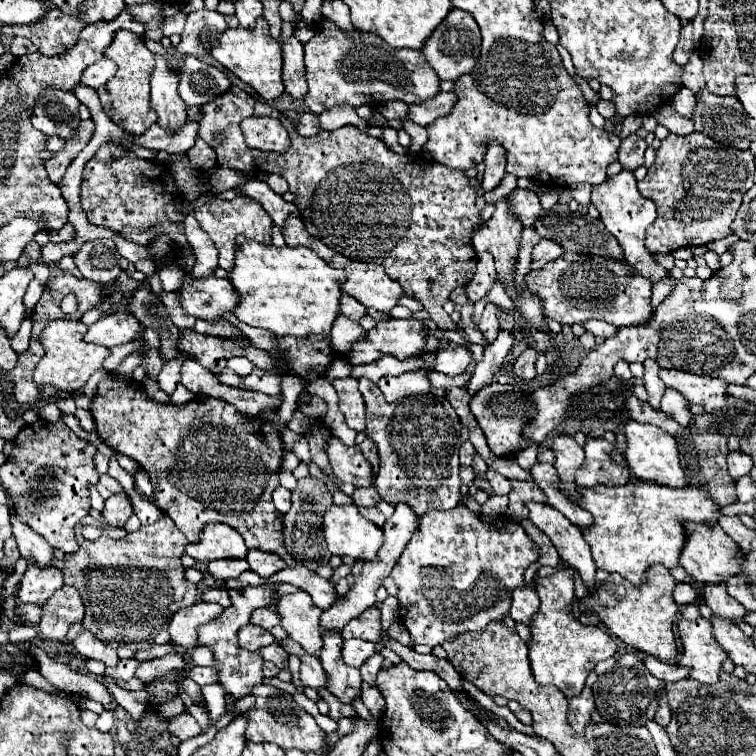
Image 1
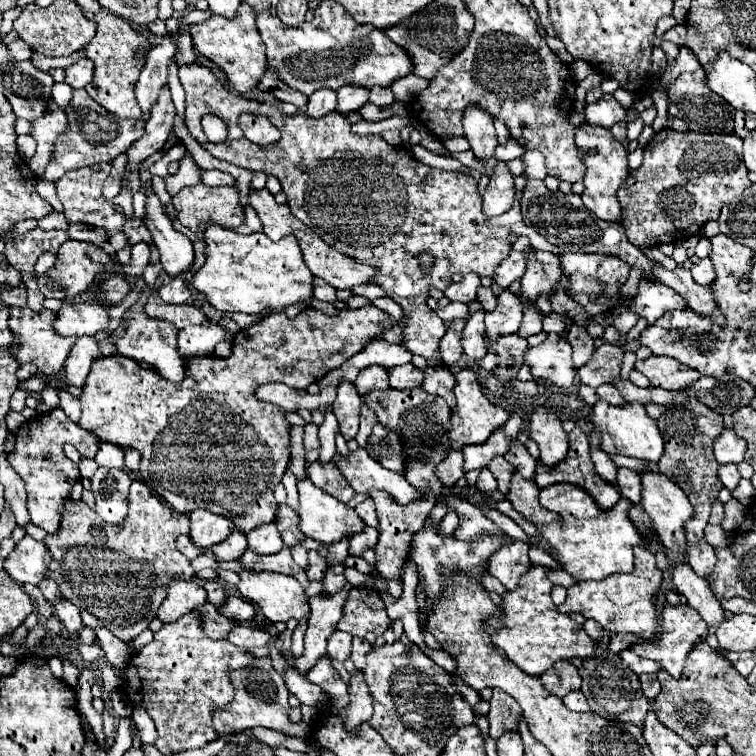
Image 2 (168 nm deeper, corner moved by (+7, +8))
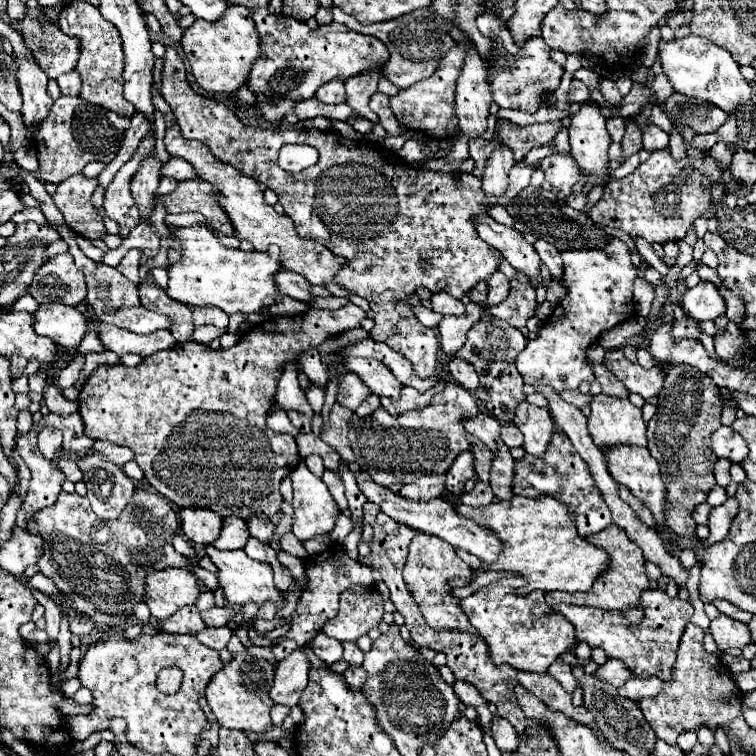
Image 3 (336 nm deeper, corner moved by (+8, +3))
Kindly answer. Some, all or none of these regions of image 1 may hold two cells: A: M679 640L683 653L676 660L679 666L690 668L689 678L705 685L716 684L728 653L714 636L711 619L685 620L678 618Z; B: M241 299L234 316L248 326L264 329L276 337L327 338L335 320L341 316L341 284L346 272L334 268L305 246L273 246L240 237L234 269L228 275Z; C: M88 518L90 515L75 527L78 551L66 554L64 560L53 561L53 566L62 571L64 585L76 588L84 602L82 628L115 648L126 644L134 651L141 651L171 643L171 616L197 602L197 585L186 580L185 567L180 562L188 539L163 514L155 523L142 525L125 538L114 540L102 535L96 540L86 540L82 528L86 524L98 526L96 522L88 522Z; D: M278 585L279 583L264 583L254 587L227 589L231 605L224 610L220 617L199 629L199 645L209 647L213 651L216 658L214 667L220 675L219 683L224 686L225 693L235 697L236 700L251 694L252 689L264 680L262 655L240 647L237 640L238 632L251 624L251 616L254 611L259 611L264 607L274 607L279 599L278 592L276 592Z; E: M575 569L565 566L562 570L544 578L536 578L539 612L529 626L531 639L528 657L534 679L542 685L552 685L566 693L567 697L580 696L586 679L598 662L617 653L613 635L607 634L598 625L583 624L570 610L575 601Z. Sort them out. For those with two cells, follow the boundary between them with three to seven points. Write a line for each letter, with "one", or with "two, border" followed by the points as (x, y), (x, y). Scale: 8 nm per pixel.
A: one
B: one
C: one
D: one
E: one

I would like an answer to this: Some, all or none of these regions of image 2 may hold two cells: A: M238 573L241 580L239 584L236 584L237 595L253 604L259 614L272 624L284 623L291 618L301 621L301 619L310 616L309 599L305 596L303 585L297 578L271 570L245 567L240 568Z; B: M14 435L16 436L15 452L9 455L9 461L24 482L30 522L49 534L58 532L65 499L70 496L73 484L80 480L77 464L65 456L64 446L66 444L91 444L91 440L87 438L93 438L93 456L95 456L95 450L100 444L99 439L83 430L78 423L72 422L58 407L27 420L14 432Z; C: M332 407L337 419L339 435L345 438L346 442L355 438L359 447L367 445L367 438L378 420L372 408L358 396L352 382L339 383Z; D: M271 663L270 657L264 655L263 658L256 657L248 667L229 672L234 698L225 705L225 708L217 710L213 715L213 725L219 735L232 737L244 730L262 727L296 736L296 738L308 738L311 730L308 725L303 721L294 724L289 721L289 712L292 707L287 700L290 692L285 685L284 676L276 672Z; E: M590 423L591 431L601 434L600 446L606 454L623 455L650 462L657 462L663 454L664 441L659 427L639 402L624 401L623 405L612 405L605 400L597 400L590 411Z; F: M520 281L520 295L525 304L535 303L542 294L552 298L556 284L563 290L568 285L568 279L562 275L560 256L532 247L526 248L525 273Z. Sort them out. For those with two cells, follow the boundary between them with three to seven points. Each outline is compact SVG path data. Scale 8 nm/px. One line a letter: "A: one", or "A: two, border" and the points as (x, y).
A: one
B: one
C: two, border (363, 402), (359, 410), (359, 427), (356, 438)
D: one
E: one
F: one

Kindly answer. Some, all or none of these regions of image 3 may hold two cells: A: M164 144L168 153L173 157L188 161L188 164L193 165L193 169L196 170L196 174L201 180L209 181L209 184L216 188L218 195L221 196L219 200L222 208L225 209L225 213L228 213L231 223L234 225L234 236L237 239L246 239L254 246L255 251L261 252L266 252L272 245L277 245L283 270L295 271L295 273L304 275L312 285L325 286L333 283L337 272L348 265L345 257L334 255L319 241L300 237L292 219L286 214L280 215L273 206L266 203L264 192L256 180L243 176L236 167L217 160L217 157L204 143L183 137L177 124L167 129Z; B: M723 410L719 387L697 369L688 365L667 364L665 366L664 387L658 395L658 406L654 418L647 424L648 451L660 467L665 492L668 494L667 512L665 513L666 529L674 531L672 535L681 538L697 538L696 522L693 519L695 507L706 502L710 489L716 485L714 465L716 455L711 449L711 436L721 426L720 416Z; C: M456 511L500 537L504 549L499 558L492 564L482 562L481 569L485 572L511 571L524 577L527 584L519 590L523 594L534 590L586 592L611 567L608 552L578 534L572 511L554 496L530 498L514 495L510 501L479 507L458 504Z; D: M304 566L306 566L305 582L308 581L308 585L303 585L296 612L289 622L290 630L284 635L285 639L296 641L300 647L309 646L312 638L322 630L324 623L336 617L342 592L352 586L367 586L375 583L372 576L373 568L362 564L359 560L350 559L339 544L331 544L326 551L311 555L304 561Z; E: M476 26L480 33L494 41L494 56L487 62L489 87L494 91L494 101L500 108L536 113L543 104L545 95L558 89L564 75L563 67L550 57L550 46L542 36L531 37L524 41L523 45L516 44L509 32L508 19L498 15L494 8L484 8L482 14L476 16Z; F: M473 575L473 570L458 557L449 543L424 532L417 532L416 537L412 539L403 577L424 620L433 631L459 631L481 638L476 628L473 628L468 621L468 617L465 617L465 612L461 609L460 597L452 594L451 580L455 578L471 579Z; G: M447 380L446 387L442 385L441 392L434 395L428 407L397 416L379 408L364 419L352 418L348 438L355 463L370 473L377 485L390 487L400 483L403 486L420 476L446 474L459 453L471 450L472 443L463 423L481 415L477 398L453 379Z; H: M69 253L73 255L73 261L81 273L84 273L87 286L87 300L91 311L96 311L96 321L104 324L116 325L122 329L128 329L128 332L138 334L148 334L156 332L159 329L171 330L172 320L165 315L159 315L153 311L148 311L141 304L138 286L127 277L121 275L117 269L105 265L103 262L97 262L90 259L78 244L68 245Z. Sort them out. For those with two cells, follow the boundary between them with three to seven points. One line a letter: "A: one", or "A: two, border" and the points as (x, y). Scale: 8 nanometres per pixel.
A: one
B: one
C: one
D: one
E: one
F: one
G: one
H: one

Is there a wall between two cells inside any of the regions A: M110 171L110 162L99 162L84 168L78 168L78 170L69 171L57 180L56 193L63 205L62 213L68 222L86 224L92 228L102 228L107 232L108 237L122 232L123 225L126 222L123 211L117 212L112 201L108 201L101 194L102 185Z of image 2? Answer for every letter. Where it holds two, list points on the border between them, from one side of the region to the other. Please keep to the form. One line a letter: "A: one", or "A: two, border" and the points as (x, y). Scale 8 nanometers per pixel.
A: one

